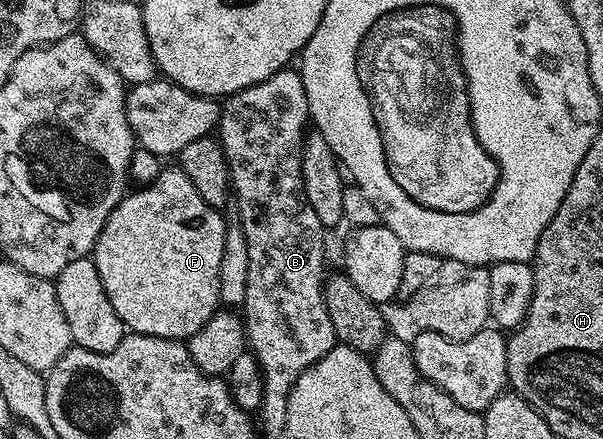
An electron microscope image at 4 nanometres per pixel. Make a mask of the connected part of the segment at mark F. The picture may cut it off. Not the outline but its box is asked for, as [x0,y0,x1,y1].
[91,166,226,341]

